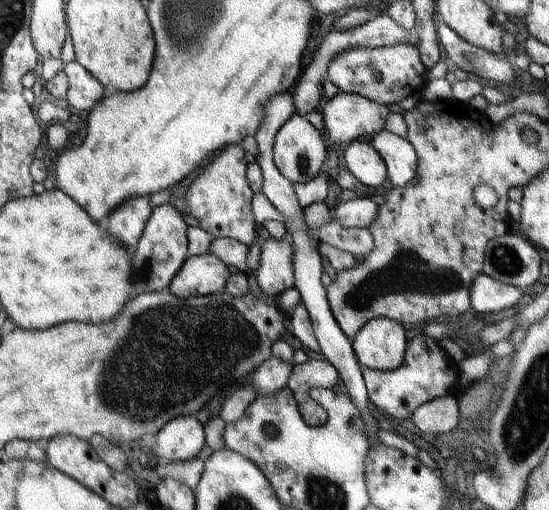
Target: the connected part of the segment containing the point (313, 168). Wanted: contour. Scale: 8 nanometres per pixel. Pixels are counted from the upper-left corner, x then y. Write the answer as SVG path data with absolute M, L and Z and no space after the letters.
M293 114L275 135L273 163L292 184L304 184L315 179L325 169L327 146L328 143L322 132L317 130L306 118Z

